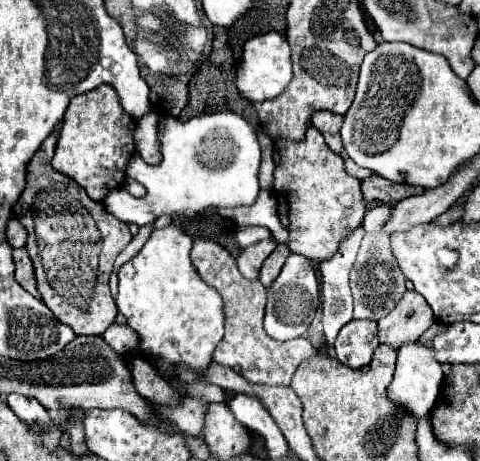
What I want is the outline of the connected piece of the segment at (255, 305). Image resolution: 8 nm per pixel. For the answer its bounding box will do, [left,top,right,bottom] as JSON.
[191,240,317,386]

